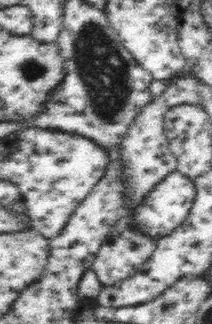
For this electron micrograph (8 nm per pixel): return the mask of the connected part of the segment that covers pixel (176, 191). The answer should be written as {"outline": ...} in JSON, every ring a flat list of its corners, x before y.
{"outline":[[173,171,164,177,160,184,154,186,154,190,135,208,134,227,140,229,144,235,158,238,170,234,174,228,183,225,196,198,196,186,192,179]]}

